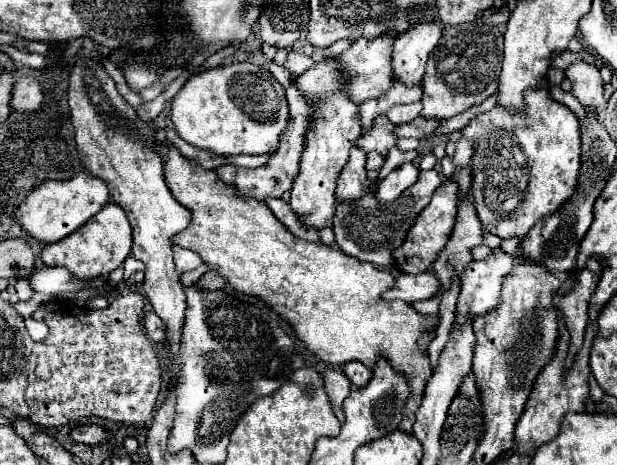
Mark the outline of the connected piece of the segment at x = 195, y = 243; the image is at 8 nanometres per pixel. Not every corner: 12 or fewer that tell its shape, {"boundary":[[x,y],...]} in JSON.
{"boundary":[[174,144],[172,244],[258,296],[332,366],[384,356],[412,432],[440,318],[396,280],[300,240]]}

